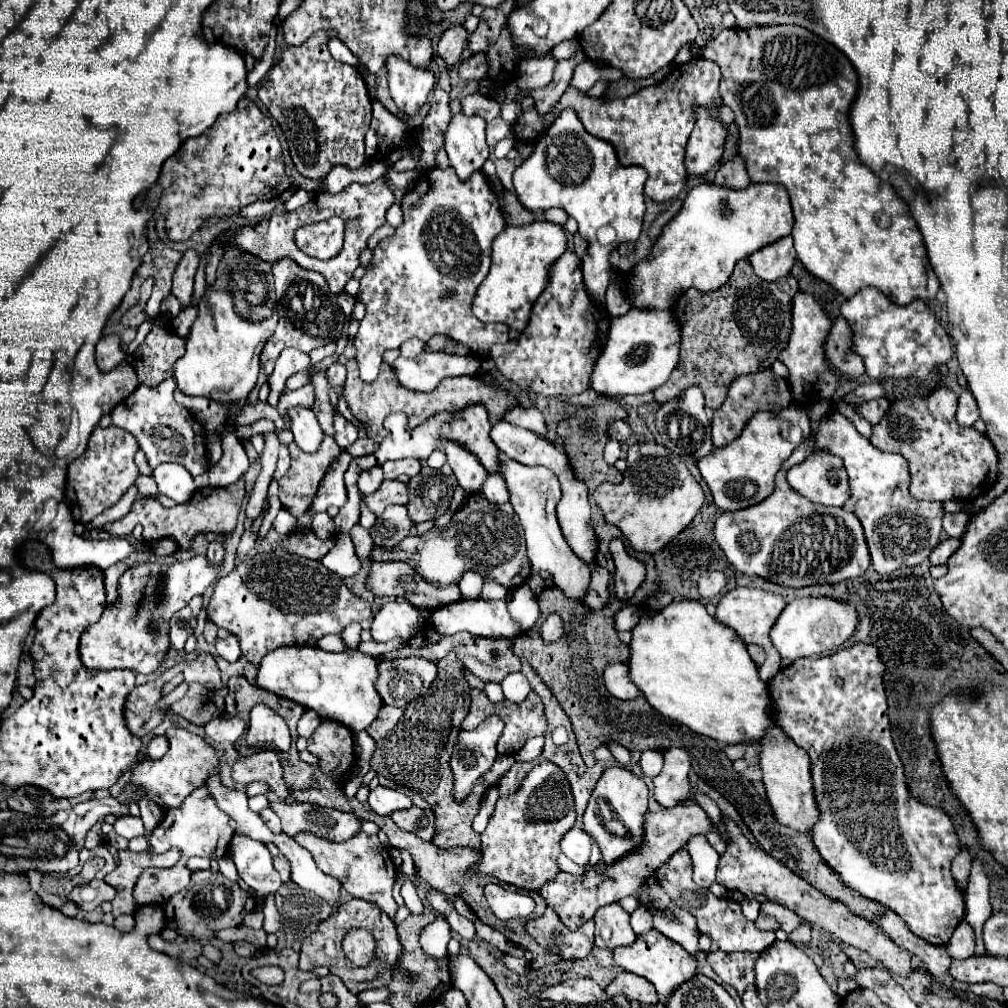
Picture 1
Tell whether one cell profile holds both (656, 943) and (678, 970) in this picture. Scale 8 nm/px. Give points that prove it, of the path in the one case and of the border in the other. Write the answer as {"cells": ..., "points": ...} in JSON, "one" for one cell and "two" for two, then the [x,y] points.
{"cells":"one","points":[[672,968]]}

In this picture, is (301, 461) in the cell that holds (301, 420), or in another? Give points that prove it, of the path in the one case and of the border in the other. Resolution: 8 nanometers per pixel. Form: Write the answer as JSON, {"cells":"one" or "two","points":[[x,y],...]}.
{"cells":"two","points":[[293,442],[302,451],[315,453],[325,436]]}

